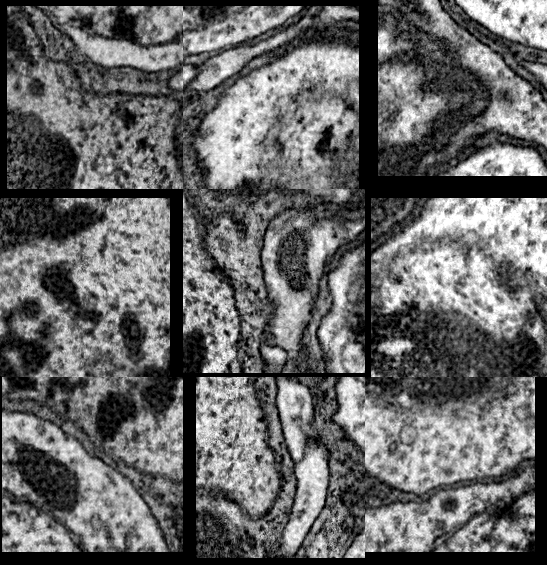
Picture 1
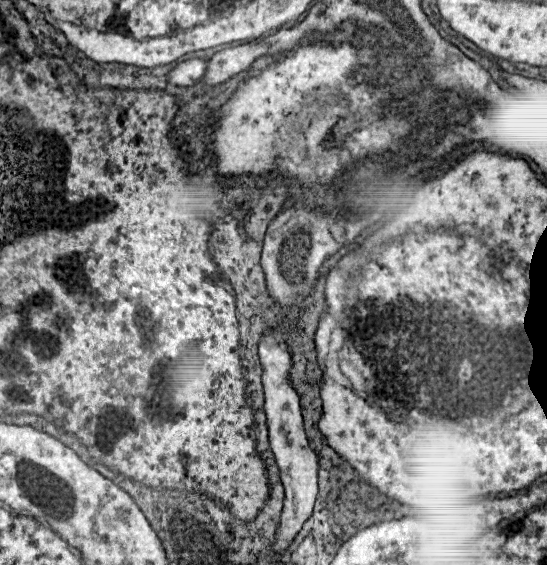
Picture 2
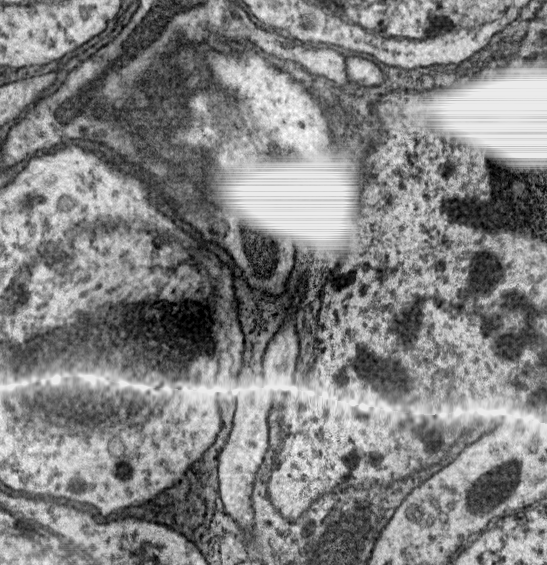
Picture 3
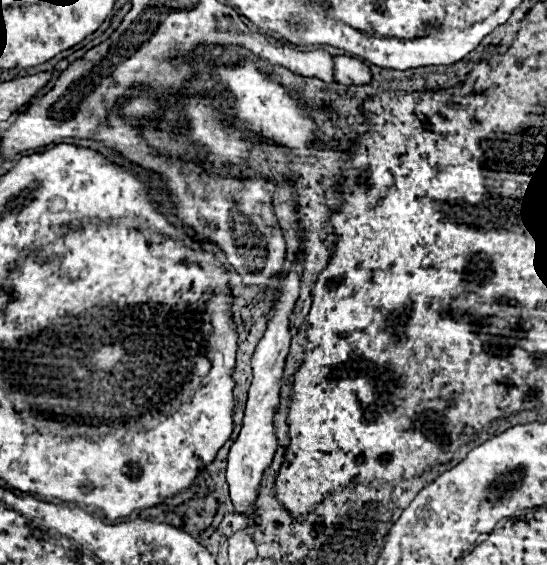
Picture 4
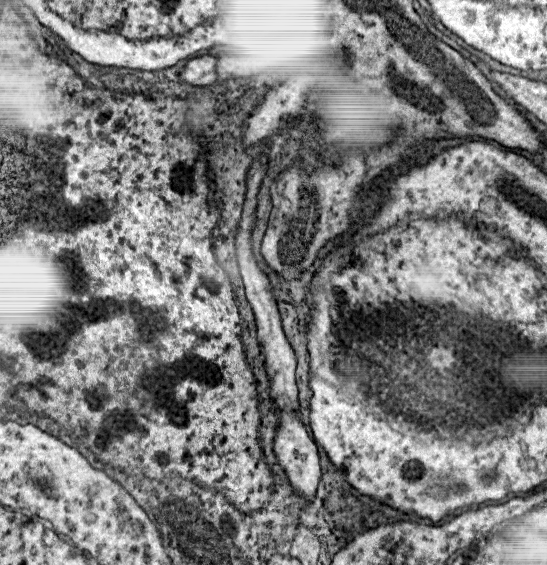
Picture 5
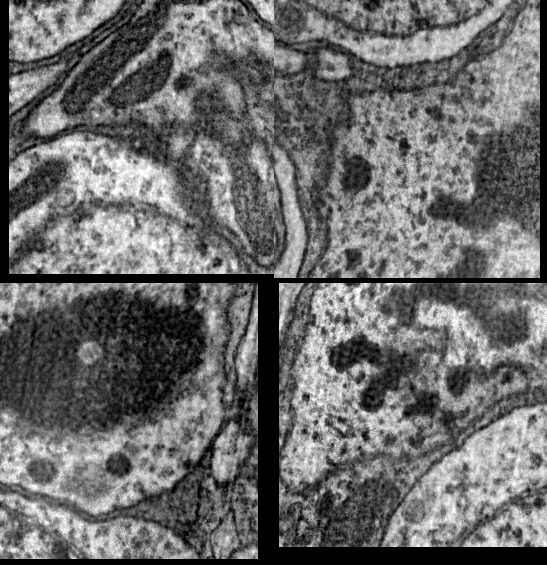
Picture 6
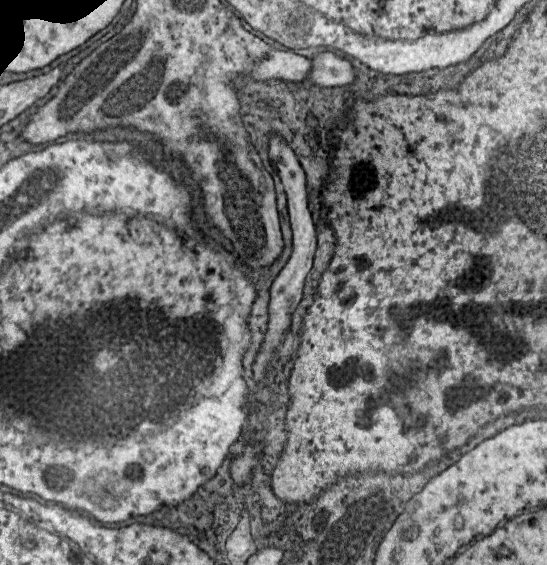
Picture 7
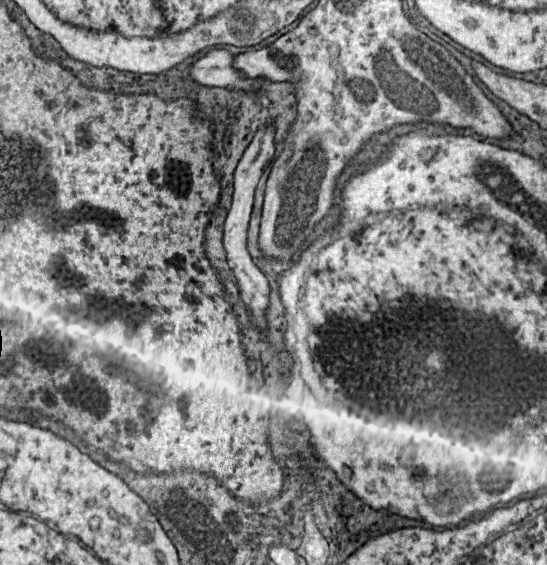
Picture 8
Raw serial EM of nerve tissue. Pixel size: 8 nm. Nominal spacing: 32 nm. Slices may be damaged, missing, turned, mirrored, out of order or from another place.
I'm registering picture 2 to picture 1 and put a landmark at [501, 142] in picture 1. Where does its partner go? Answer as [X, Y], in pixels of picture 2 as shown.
[488, 155]

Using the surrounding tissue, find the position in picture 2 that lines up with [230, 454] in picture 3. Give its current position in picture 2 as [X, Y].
[307, 454]

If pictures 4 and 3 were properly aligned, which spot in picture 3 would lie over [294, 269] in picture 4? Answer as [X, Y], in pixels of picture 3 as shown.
[303, 269]

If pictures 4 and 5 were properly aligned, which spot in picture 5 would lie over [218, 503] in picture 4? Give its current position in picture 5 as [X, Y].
[328, 503]

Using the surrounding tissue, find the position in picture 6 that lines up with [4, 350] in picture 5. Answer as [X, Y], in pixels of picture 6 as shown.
[546, 332]

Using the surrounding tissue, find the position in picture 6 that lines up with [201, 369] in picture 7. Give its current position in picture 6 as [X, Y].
[185, 363]

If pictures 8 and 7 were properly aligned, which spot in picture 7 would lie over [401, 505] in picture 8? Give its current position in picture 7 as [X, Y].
[152, 503]

